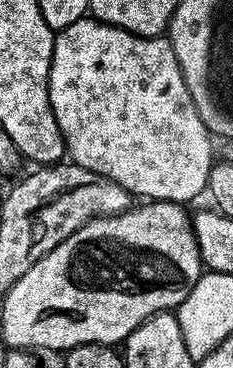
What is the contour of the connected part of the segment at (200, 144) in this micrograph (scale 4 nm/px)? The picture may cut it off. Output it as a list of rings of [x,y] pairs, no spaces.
[[[91,18],[79,20],[70,26],[59,29],[55,33],[55,37],[52,65],[48,75],[48,93],[50,94],[50,106],[54,110],[54,118],[58,122],[58,130],[62,130],[67,159],[94,174],[102,174],[106,178],[118,182],[118,186],[131,192],[133,197],[143,198],[148,202],[172,200],[175,204],[184,204],[189,202],[188,200],[194,199],[199,192],[203,193],[208,187],[208,175],[212,173],[214,163],[214,157],[212,157],[213,137],[194,106],[194,98],[190,98],[190,90],[186,86],[180,63],[174,54],[172,41],[163,35],[139,36],[133,32],[122,30],[118,26],[103,24],[100,20]]]

